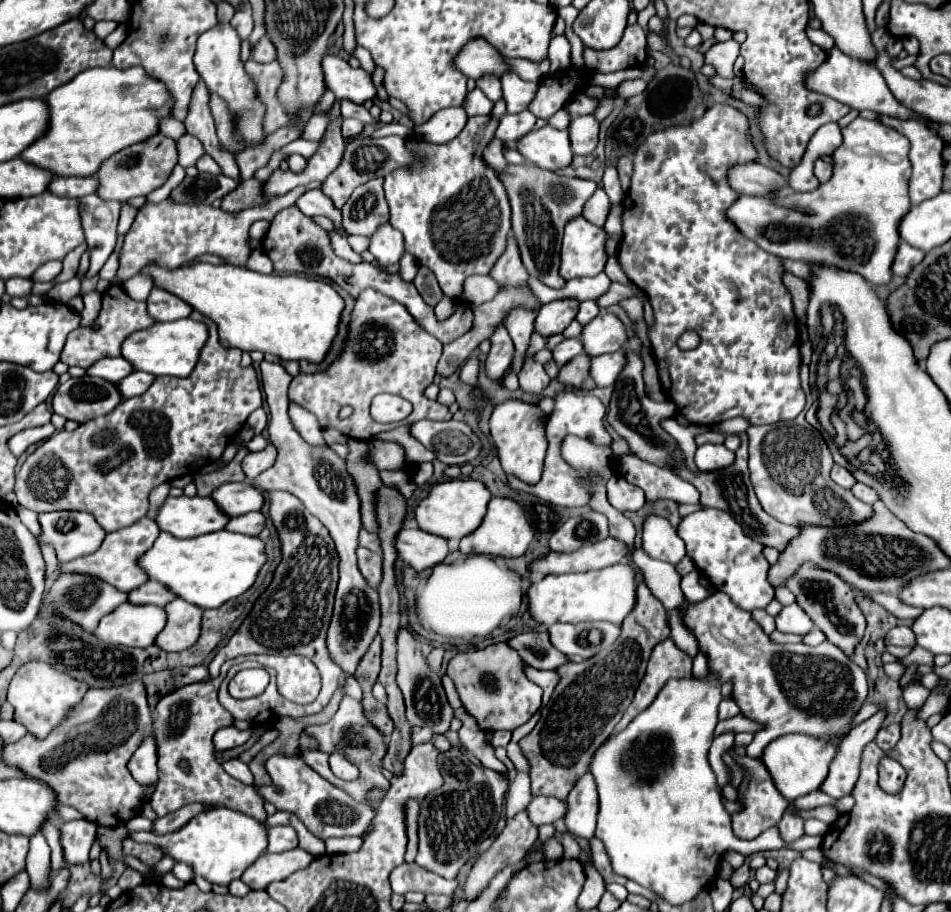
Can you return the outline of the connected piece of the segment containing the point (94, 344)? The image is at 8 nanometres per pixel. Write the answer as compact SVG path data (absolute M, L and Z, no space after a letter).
M108 287L104 291L104 297L102 297L102 309L100 309L100 315L96 319L96 325L98 329L92 329L92 327L84 327L80 325L78 329L74 329L70 335L68 335L68 341L66 341L66 347L62 351L62 357L60 361L66 363L68 367L72 365L78 365L78 367L88 367L92 365L94 361L102 359L102 357L120 357L120 345L124 341L124 337L128 337L130 333L134 331L140 331L140 329L146 329L150 327L154 321L148 319L148 313L146 313L146 305L144 303L138 303L138 301L132 301L122 287Z

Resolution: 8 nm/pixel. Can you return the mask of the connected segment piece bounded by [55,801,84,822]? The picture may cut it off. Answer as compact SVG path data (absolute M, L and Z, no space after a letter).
M56 801L55 805L55 816L59 817L59 819L61 819L64 822L84 818L84 816L76 809L69 806L63 806L59 804L58 801Z

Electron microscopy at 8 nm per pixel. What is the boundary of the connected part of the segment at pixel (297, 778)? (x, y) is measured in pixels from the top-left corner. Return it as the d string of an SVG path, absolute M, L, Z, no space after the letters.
M278 753L278 755L272 755L272 757L266 761L266 771L268 771L268 775L270 775L270 779L272 779L272 785L260 785L260 787L254 785L256 793L258 793L264 801L272 803L278 811L288 811L288 813L296 815L296 817L306 825L306 829L308 829L310 833L314 833L316 837L328 839L328 837L344 837L344 835L364 835L364 833L368 831L370 821L372 821L372 817L374 817L374 809L368 807L368 805L356 803L346 791L342 791L342 789L334 787L332 783L328 783L320 773L316 773L310 765L304 763L302 755L280 755L280 753Z

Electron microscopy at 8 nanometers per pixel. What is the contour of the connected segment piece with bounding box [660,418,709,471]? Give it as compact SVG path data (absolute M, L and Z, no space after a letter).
M675 418L662 420L660 426L678 442L680 449L683 450L688 469L697 471L698 468L694 463L694 455L697 449L695 437L709 429L709 427L705 425L684 426L678 423Z

